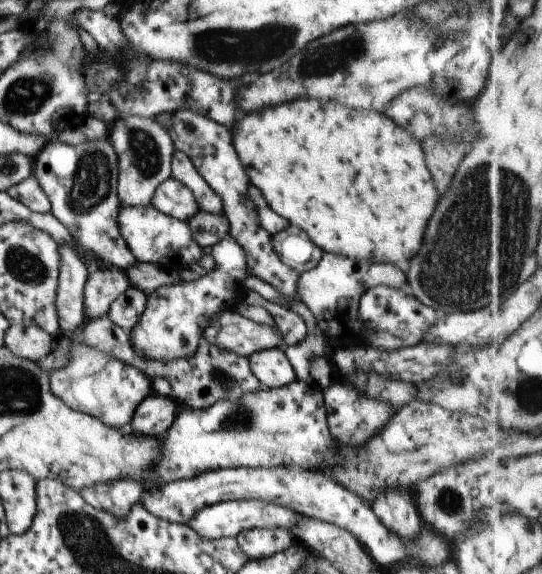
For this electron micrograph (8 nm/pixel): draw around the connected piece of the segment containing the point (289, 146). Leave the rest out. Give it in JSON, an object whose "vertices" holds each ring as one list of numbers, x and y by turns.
{"vertices":[[297,99,249,113,237,119,231,130,233,148,250,184,259,189,272,211,299,227,324,253,375,263,399,263,419,251,439,193,433,187,419,141,383,113,357,111,317,99]]}

